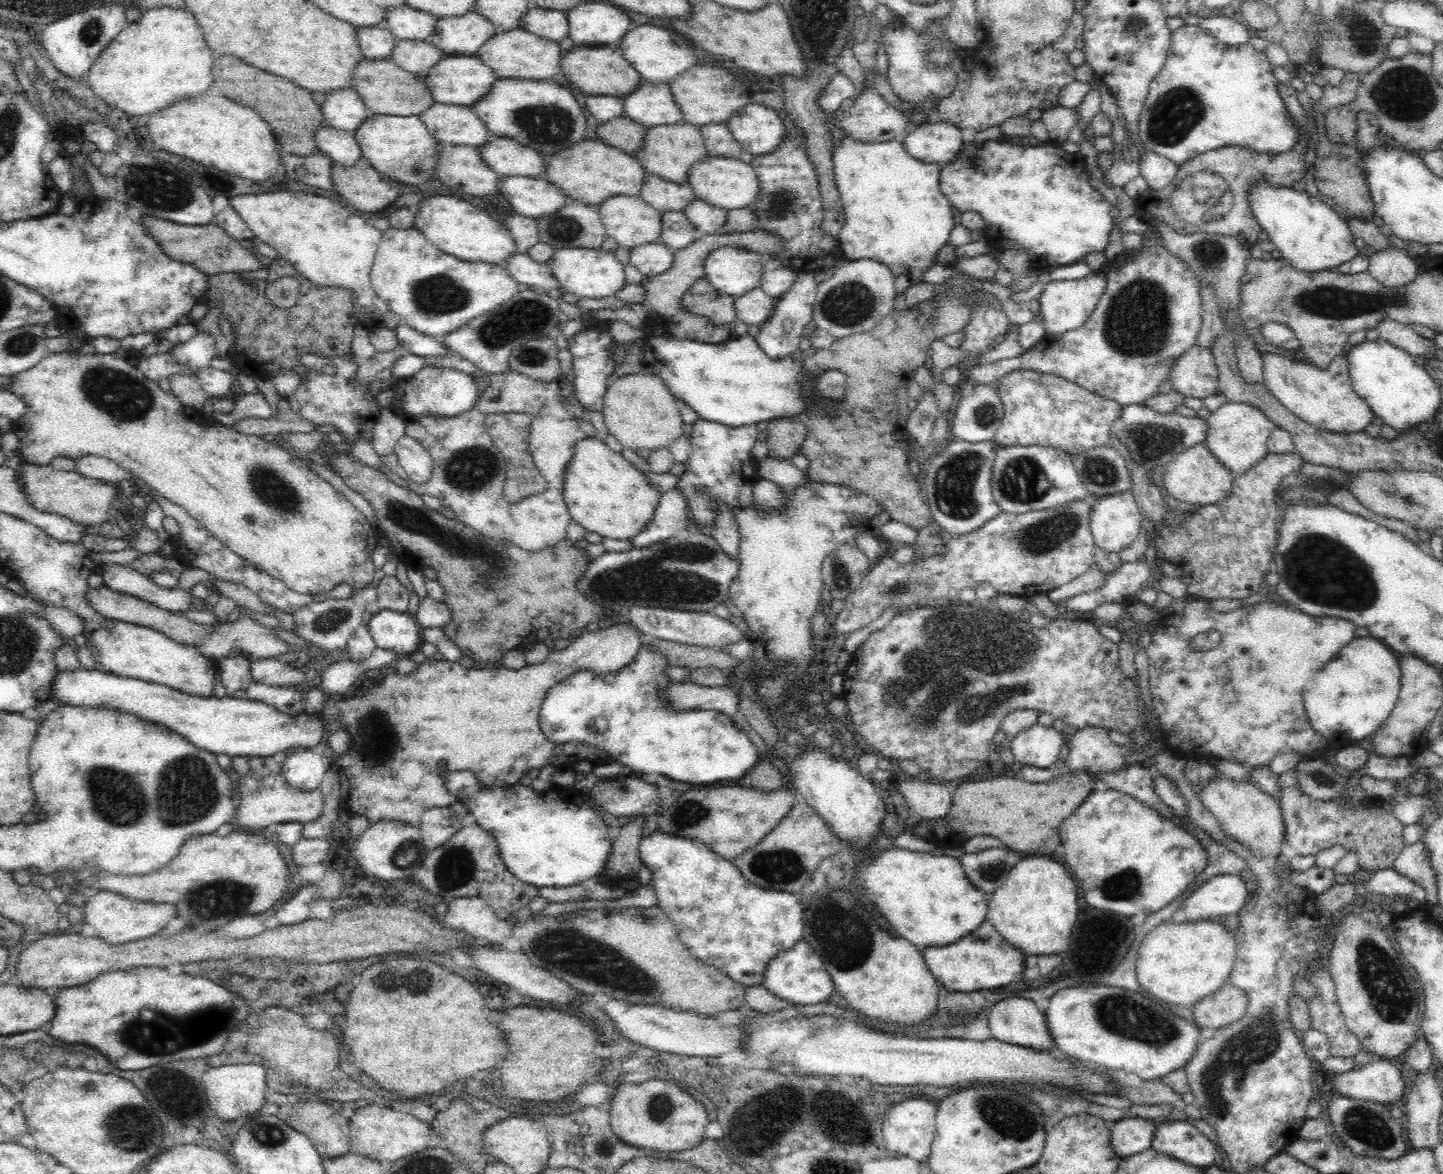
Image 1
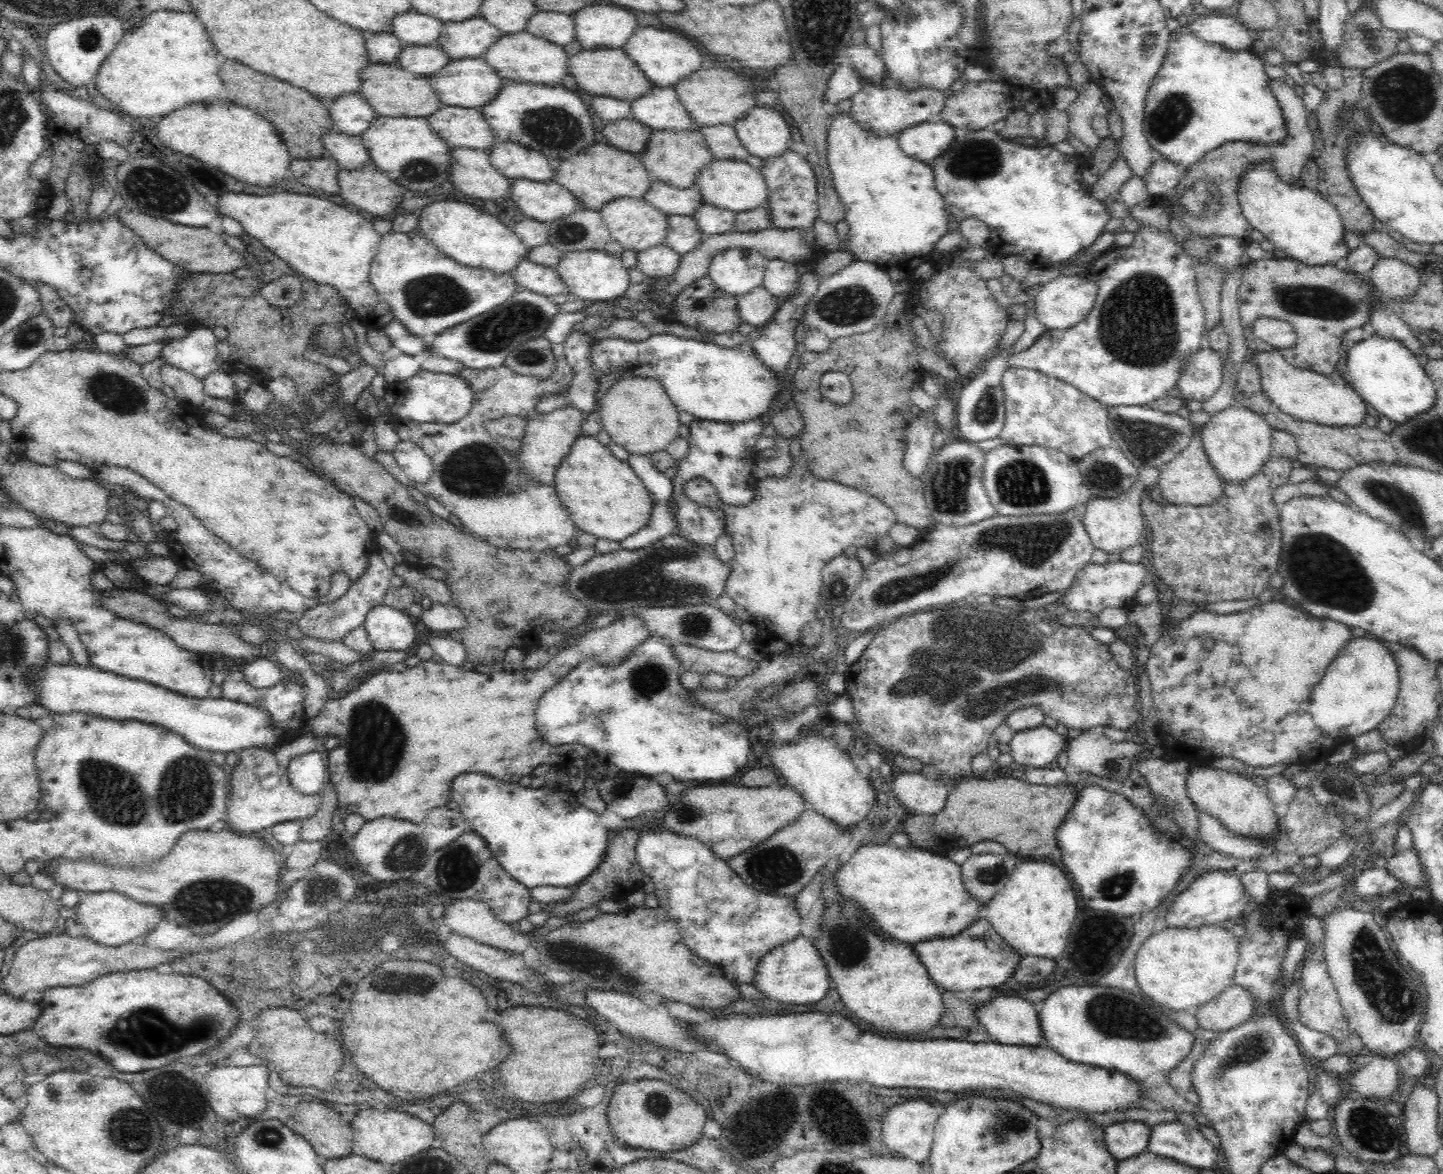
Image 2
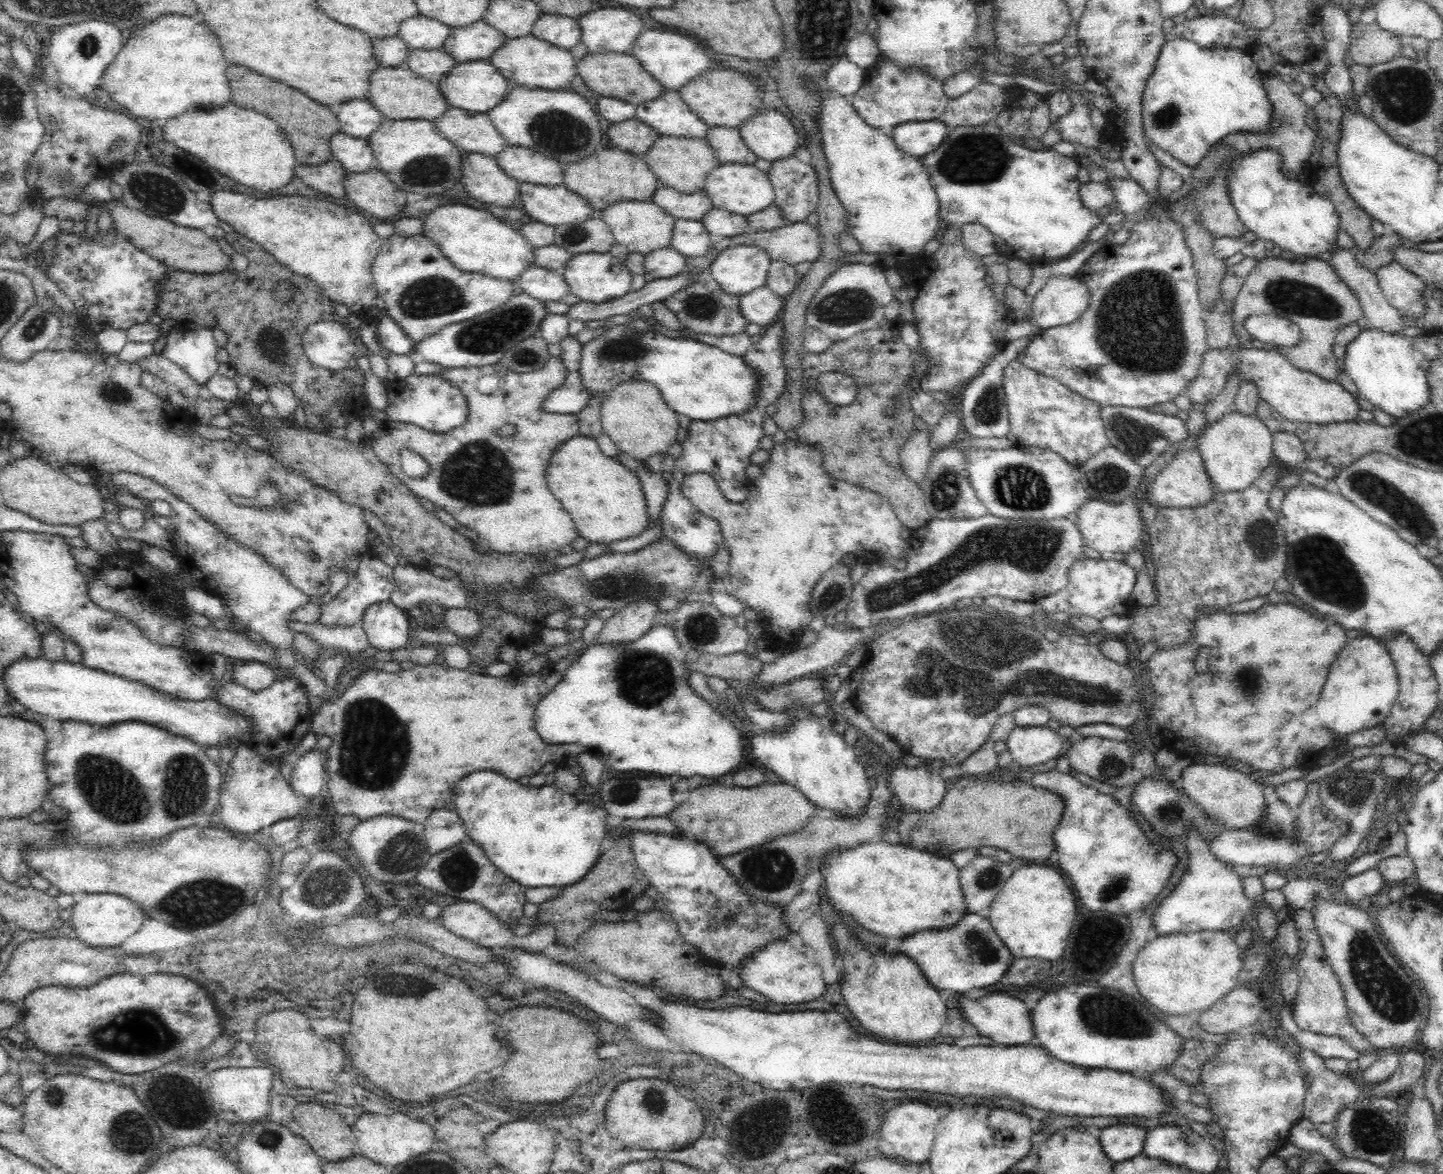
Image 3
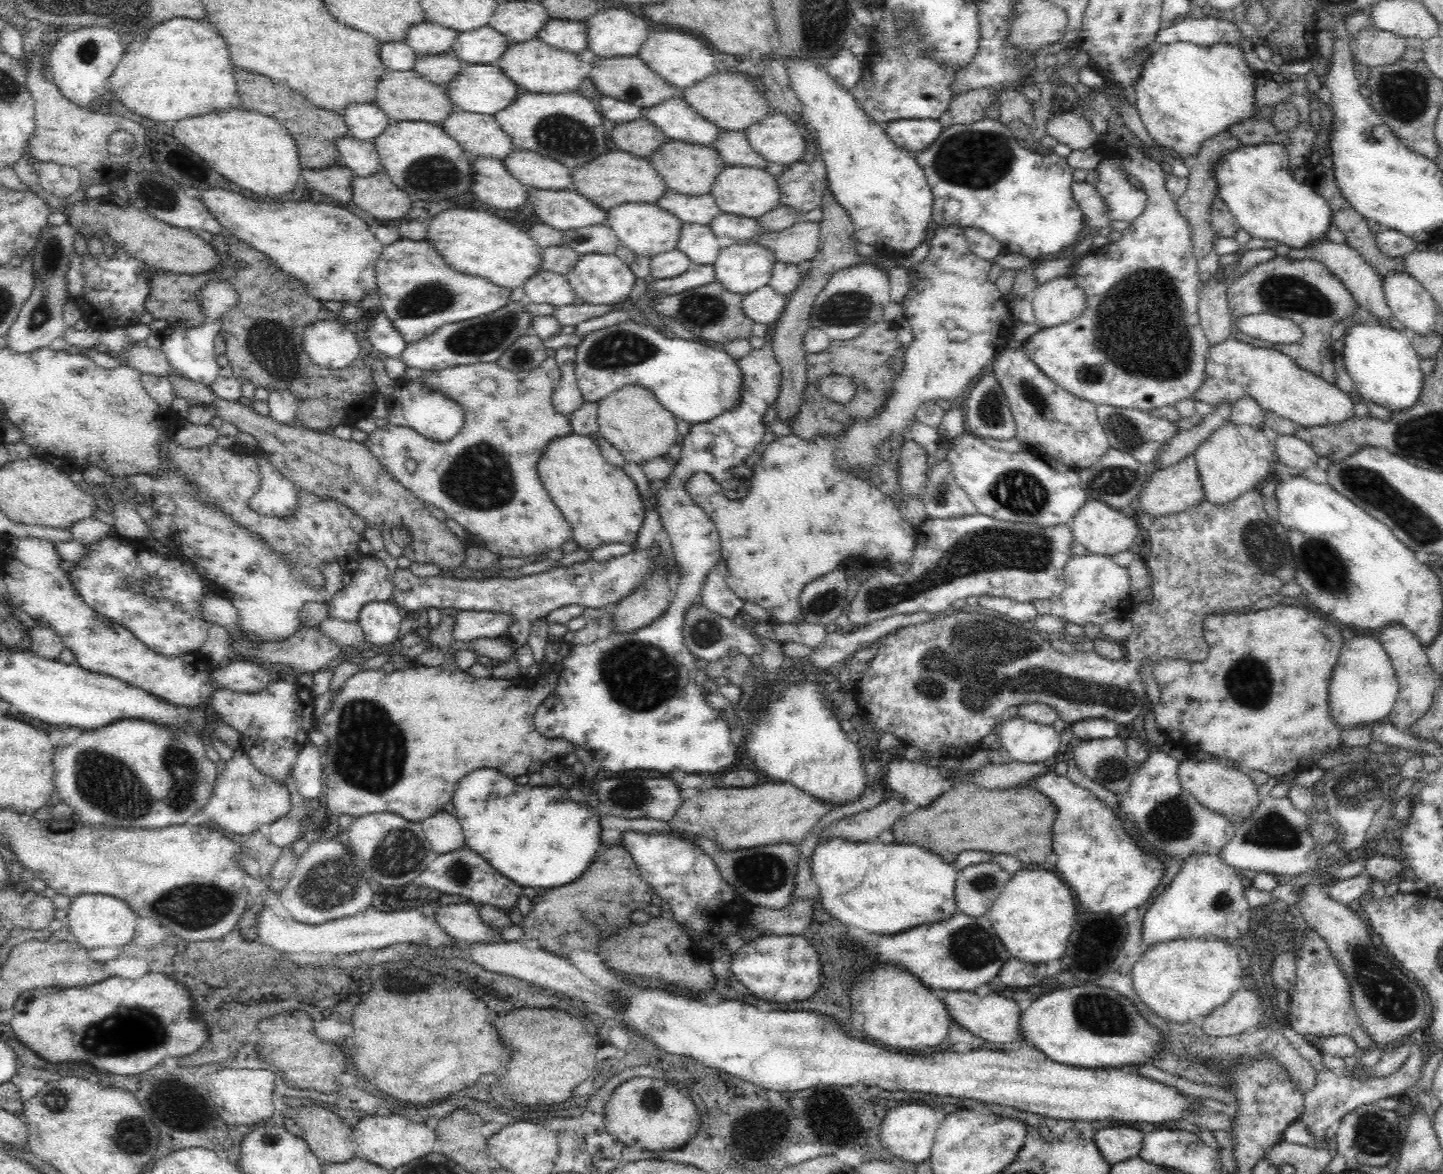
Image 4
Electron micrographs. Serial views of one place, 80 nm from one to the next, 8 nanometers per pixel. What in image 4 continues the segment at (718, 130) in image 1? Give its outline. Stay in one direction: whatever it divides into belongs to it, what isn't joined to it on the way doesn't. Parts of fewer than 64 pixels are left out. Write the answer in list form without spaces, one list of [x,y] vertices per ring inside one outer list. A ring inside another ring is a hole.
[[[720,131],[715,140],[715,149],[721,154],[726,165],[767,170],[767,164],[770,163],[751,147],[745,131]]]

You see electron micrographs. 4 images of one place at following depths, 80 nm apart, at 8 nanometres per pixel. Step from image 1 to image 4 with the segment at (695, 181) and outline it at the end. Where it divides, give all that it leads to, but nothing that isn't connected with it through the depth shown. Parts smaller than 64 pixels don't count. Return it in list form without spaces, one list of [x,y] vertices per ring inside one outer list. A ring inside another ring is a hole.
[[[727,165],[716,177],[711,193],[722,211],[741,217],[759,219],[781,205],[777,179],[766,169],[756,167]]]

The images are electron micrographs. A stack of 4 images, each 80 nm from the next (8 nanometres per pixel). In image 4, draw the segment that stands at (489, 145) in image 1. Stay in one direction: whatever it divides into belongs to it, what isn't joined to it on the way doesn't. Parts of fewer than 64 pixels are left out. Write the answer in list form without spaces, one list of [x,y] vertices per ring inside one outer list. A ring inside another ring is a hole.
[[[516,149],[510,153],[503,161],[507,166],[508,172],[517,178],[527,188],[538,190],[568,190],[573,188],[573,178],[567,166],[552,158],[546,158],[540,153],[528,150]]]

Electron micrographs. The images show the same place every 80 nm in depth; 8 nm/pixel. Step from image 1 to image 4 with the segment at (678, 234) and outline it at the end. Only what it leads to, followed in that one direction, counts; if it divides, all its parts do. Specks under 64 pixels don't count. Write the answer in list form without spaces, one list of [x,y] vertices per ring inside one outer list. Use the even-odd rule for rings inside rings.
[[[684,223],[677,249],[688,255],[692,263],[713,265],[722,246],[710,225]]]

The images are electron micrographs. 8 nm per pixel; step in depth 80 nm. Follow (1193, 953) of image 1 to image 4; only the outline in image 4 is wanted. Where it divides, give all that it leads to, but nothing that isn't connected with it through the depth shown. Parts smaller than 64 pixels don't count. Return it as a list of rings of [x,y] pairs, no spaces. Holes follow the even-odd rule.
[[[1216,937],[1176,939],[1147,948],[1132,967],[1133,987],[1144,1005],[1164,1020],[1200,1022],[1242,985],[1238,948]]]

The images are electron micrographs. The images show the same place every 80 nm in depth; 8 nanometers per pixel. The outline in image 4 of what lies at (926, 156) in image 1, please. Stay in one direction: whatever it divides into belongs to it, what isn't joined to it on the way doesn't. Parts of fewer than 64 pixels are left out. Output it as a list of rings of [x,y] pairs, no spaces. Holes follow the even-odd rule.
[[[900,118],[883,127],[892,142],[910,153],[928,148],[940,136],[942,130],[943,126],[939,120],[920,118]]]

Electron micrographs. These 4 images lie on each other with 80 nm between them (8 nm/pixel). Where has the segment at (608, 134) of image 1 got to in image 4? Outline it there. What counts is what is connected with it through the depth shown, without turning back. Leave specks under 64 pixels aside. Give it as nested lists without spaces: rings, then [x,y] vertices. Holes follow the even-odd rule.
[[[644,118],[619,123],[609,136],[614,140],[618,150],[639,157],[649,157],[669,140],[660,128]]]

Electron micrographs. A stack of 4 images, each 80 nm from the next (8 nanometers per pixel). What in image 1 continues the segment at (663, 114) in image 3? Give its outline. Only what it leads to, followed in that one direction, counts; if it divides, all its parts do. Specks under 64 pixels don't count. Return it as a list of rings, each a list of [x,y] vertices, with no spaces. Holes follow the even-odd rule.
[[[642,80],[633,93],[624,97],[624,116],[645,127],[684,123],[670,85],[662,82]]]

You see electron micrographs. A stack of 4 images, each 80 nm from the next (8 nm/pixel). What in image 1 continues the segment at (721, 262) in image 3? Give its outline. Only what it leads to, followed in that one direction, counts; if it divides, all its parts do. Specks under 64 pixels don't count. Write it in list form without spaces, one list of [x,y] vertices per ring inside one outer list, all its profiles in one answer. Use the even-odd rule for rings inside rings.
[[[723,246],[713,250],[704,264],[705,277],[722,294],[742,296],[761,284],[764,258],[744,247]]]

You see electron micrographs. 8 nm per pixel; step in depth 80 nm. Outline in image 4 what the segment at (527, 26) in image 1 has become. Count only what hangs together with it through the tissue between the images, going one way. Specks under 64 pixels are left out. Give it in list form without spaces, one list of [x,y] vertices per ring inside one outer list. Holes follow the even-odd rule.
[[[552,19],[538,32],[539,39],[557,49],[578,56],[588,48],[588,33],[584,22],[568,19]]]

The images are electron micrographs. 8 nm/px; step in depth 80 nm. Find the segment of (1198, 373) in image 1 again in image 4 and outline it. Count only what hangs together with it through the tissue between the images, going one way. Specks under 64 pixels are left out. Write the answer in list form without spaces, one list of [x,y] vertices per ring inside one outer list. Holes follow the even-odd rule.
[[[1229,337],[1211,346],[1205,368],[1206,380],[1193,398],[1214,406],[1224,403],[1232,406],[1242,397],[1252,397],[1264,412],[1272,411],[1305,427],[1335,425],[1355,415],[1353,402],[1346,393],[1308,373],[1287,354],[1265,345],[1247,344]]]

